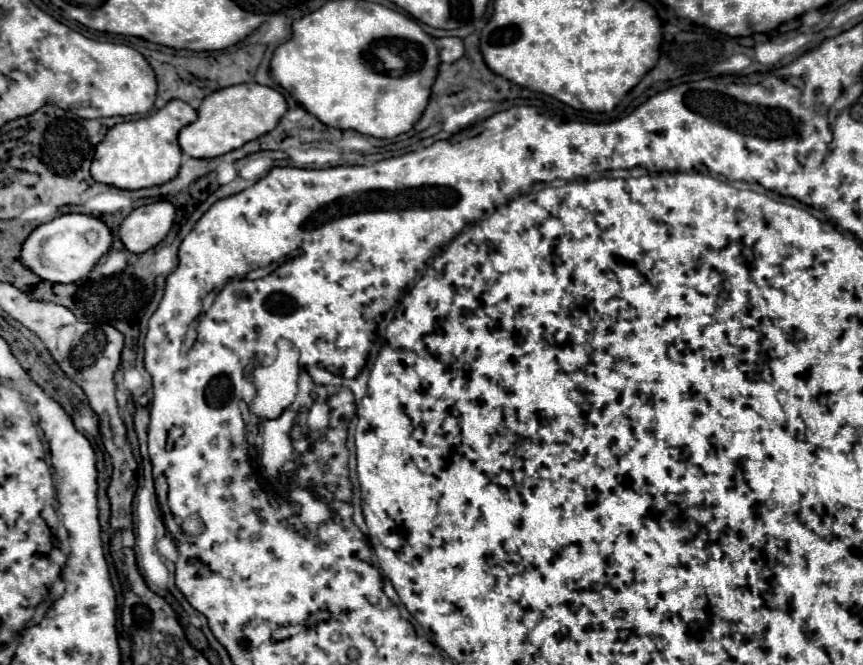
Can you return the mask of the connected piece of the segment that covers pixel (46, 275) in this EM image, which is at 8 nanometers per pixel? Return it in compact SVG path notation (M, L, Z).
M62 214L52 222L38 226L22 248L22 262L40 278L70 284L80 278L86 278L96 262L112 248L112 232L110 228L94 216L86 214Z

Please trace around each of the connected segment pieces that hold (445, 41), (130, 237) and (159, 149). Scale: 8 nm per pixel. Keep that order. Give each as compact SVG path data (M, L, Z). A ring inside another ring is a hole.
M438 38L436 46L440 50L440 60L446 64L452 64L464 56L464 42L460 38Z
M154 202L140 206L128 214L120 226L120 238L130 252L146 252L166 238L176 218L176 208L170 202Z
M170 100L162 110L148 118L116 124L108 130L106 138L96 146L92 160L92 178L96 182L116 186L122 190L140 190L170 182L180 170L182 150L178 144L178 132L198 118L196 110L182 102Z

